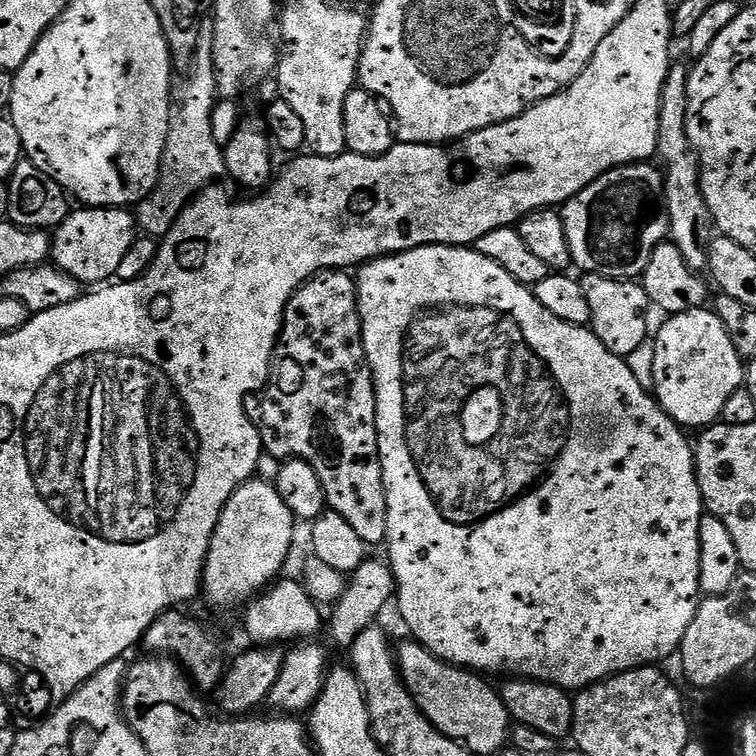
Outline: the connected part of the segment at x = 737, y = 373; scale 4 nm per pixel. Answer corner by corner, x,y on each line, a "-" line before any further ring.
711,307
691,308
676,316
668,316
660,329
655,329
654,339
654,382
651,391
660,404
660,409
685,430
703,430
720,420
722,406
726,406
726,398
734,394
746,380
746,364
740,359
738,350
734,350
734,342
730,342
730,334
726,334
726,326
722,326
722,318

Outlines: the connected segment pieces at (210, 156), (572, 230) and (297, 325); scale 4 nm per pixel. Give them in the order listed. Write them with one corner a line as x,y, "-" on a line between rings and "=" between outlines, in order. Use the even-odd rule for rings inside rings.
209,41
200,42
192,66
192,74
181,92
179,89
178,99
171,110
159,182
151,194
137,204
134,212
137,227
153,238
162,238
168,233
189,201
209,184
217,183
218,178
227,175
224,147
215,141
211,131
213,108
220,95
=
641,162
610,170
563,204
566,242
570,242
573,265
577,269
580,267
581,273
635,281
643,277
646,266
650,266
650,254
654,254
656,247
669,239
664,178
661,169
652,166
651,163
=
347,271
319,272
290,298
272,355
267,392
268,400
260,404
260,420
258,416
263,451
282,462
305,460
314,466
314,474
318,474
322,482
327,507
342,514
364,544
383,545
388,538
388,507
378,450
376,383
372,380
372,367
364,349
356,281

